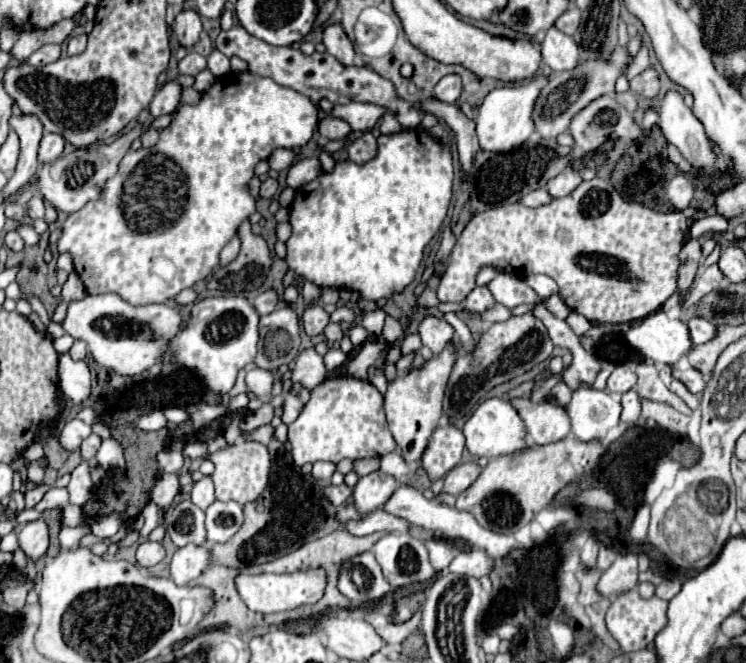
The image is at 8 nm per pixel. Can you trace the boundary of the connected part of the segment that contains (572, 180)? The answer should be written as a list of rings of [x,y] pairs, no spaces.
[[[566,169],[566,171],[560,173],[558,177],[550,179],[548,185],[546,185],[546,189],[548,189],[548,193],[550,193],[552,197],[566,197],[566,195],[572,193],[580,183],[582,183],[580,173],[574,171],[574,169]]]

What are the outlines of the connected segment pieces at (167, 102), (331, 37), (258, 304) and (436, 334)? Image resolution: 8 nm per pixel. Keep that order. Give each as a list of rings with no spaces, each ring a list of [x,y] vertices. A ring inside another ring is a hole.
[[[168,81],[152,99],[150,103],[150,113],[152,117],[160,117],[166,113],[174,113],[180,105],[180,95],[182,95],[182,87],[178,81]]]
[[[332,23],[332,25],[326,25],[324,29],[324,35],[322,35],[322,43],[326,47],[326,51],[330,55],[334,55],[340,63],[344,65],[352,65],[354,63],[354,45],[352,41],[348,39],[348,35],[344,33],[342,29],[342,23]]]
[[[266,291],[264,295],[258,295],[254,299],[254,309],[256,309],[258,315],[268,315],[268,313],[272,313],[276,309],[278,301],[280,299],[278,299],[278,295],[274,291]]]
[[[426,315],[420,321],[418,333],[420,333],[422,345],[426,345],[434,355],[438,355],[444,349],[444,345],[454,339],[454,329],[444,319],[432,317],[432,315]]]

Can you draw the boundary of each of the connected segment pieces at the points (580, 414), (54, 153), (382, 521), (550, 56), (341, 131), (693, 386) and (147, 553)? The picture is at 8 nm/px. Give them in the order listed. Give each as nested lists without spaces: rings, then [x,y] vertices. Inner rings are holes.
[[[580,387],[572,393],[572,401],[566,405],[572,419],[572,435],[580,441],[604,441],[608,431],[618,425],[620,397],[592,387]]]
[[[46,133],[40,141],[40,151],[38,151],[38,161],[40,163],[52,163],[56,161],[62,151],[64,151],[66,141],[62,139],[62,135],[54,135],[54,133]]]
[[[374,511],[372,515],[366,515],[360,521],[350,521],[346,525],[346,529],[352,535],[370,535],[374,531],[398,531],[398,533],[406,533],[410,529],[410,523],[400,519],[400,517],[388,515],[384,511]]]
[[[550,27],[546,31],[544,41],[540,43],[542,61],[556,71],[572,69],[578,65],[578,47],[576,41],[570,35],[564,35],[556,27]]]
[[[328,115],[318,123],[318,131],[326,139],[344,139],[350,133],[350,125],[344,119]]]
[[[674,367],[672,369],[672,375],[678,379],[678,381],[682,381],[686,387],[688,387],[688,391],[692,391],[692,393],[700,393],[702,389],[704,389],[704,379],[702,379],[702,373],[700,371],[696,371],[694,367],[688,367],[688,369],[678,369],[678,367]]]
[[[142,541],[136,549],[136,561],[140,567],[154,567],[164,559],[164,555],[166,551],[162,543],[154,543],[154,541]]]

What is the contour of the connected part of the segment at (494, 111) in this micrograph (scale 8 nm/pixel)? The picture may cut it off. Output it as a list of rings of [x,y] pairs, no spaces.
[[[536,75],[530,83],[514,85],[514,87],[500,87],[486,95],[486,99],[480,105],[478,115],[474,119],[476,135],[480,139],[480,149],[504,153],[504,151],[512,151],[528,141],[528,137],[534,133],[532,111],[534,111],[536,99],[538,99],[544,83],[548,83],[548,77]]]

